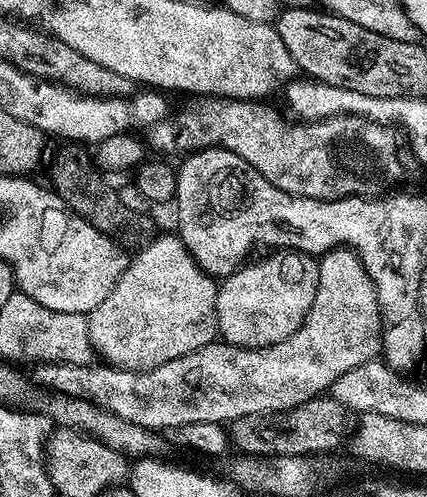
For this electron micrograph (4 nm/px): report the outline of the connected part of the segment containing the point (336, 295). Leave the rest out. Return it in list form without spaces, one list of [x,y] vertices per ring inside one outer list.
[[[334,247],[332,251],[328,251],[326,255],[319,259],[319,297],[317,306],[313,308],[310,315],[307,316],[307,322],[299,326],[297,333],[293,333],[293,337],[289,337],[283,343],[269,345],[268,347],[248,347],[246,349],[240,349],[231,346],[230,343],[212,341],[206,343],[205,346],[201,349],[197,349],[193,353],[185,353],[185,357],[177,357],[173,361],[165,361],[165,365],[157,365],[151,371],[124,371],[122,367],[116,367],[114,365],[95,367],[96,365],[88,365],[85,363],[41,363],[34,368],[35,375],[33,374],[33,379],[40,388],[46,389],[48,392],[56,395],[68,395],[69,397],[75,397],[81,401],[87,401],[93,405],[97,405],[101,409],[105,409],[109,413],[113,413],[117,417],[121,417],[125,421],[133,421],[133,425],[141,425],[150,431],[164,433],[163,431],[169,430],[170,427],[185,429],[189,425],[197,425],[198,423],[221,423],[230,425],[245,414],[259,414],[262,411],[291,411],[295,407],[305,405],[306,402],[314,399],[314,397],[320,393],[326,392],[337,381],[337,377],[341,377],[341,373],[349,373],[349,369],[357,369],[357,365],[365,365],[365,361],[376,358],[376,356],[380,354],[380,351],[381,307],[377,302],[375,282],[371,279],[362,260],[359,259],[358,253],[349,247]]]

